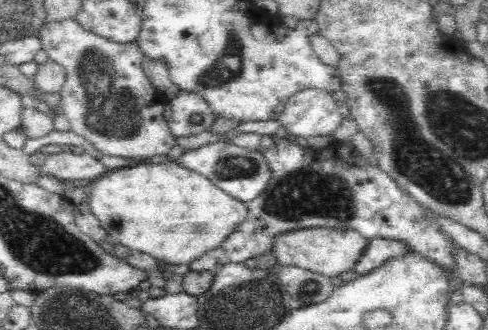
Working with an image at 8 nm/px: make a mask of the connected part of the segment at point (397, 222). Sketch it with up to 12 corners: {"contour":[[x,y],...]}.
{"contour":[[276,135],[264,192],[188,265],[216,272],[313,226],[401,240],[452,268],[419,203],[354,147]]}

